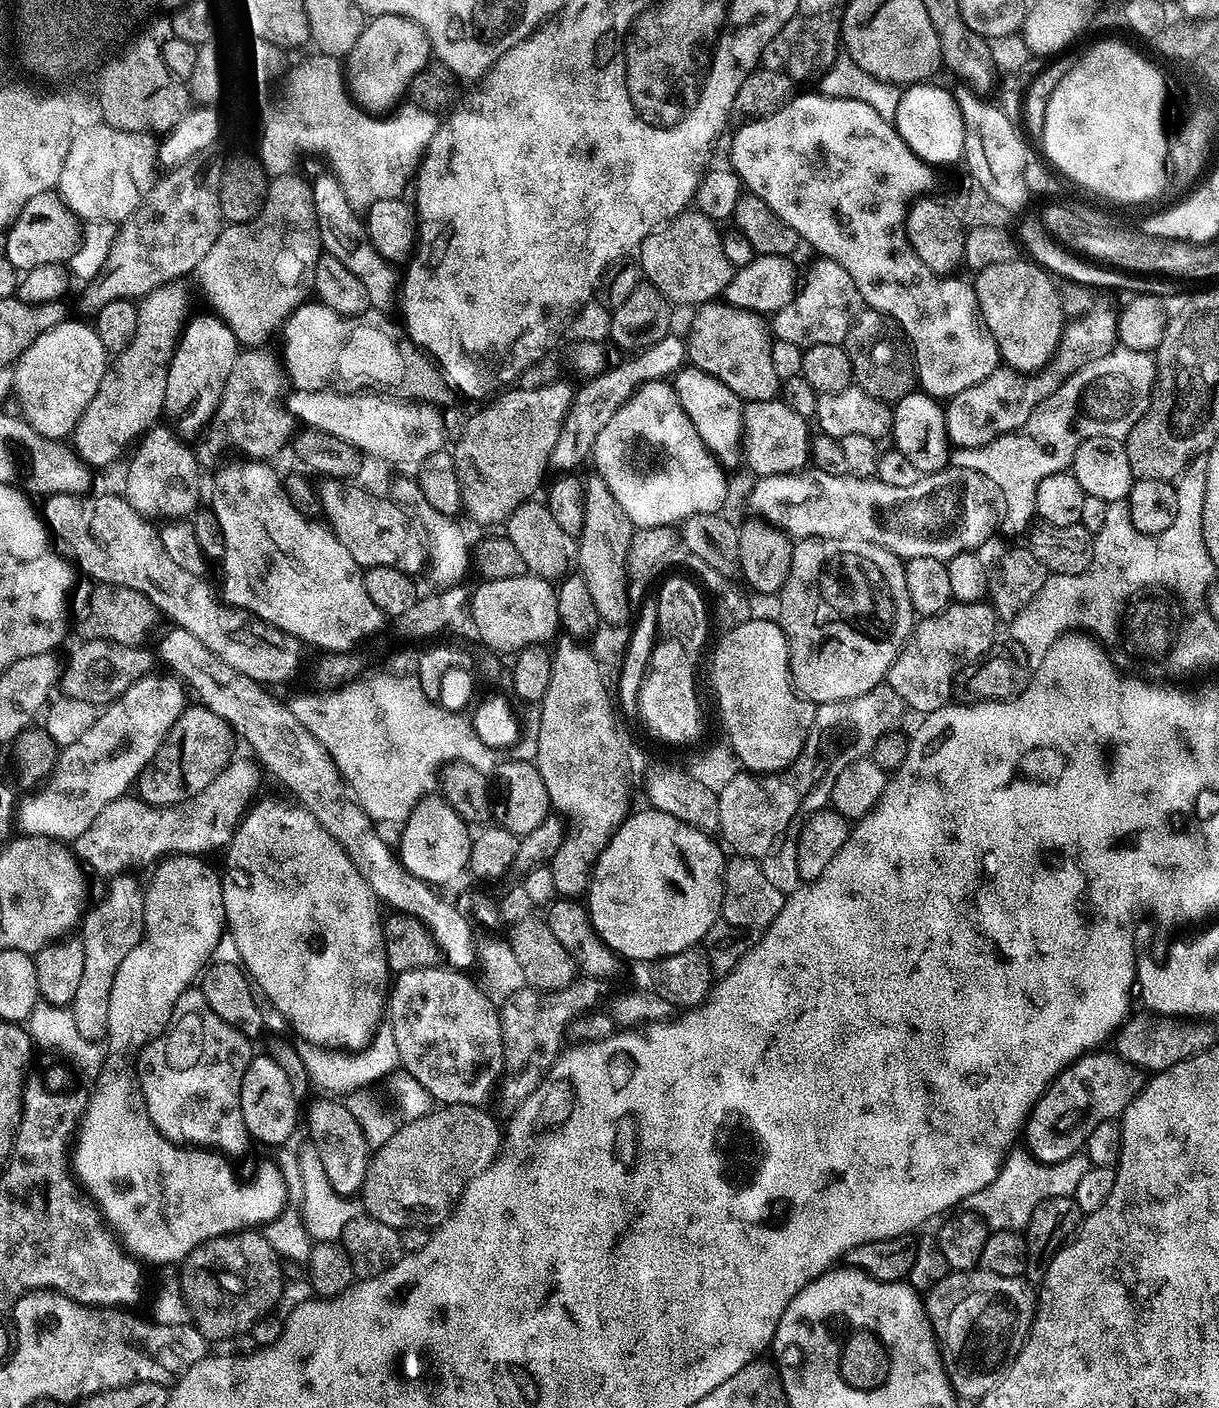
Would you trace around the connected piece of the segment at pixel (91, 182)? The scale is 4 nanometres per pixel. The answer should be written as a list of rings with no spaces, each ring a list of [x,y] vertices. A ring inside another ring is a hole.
[[[95,122],[96,124],[88,124],[85,128],[77,127],[72,134],[72,141],[66,150],[66,158],[59,161],[58,175],[54,181],[55,191],[58,193],[60,200],[65,208],[76,217],[77,221],[85,222],[84,220],[97,220],[100,224],[112,224],[111,226],[119,226],[125,220],[130,218],[130,214],[134,214],[134,210],[139,206],[142,199],[142,187],[140,183],[144,180],[144,140],[145,137],[139,132],[120,132],[116,128],[103,122]]]

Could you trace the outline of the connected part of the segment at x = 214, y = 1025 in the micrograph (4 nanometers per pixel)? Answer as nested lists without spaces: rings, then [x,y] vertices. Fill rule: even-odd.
[[[199,987],[185,990],[174,1006],[172,1020],[163,1034],[138,1054],[136,1071],[138,1087],[144,1092],[154,1126],[167,1140],[185,1146],[213,1146],[221,1153],[244,1152],[250,1145],[248,1127],[242,1118],[242,1078],[250,1066],[254,1049],[253,1041],[242,1035],[235,1024],[227,1024],[214,1010]]]

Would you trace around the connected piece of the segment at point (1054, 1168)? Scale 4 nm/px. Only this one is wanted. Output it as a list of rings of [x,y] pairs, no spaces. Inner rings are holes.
[[[1013,1147],[1012,1151],[1004,1157],[1004,1165],[998,1170],[998,1178],[990,1182],[990,1186],[982,1186],[978,1194],[970,1194],[963,1207],[983,1218],[993,1232],[1010,1230],[1018,1232],[1027,1229],[1030,1214],[1034,1214],[1034,1206],[1038,1202],[1046,1202],[1046,1198],[1062,1198],[1071,1196],[1078,1190],[1078,1182],[1092,1168],[1087,1155],[1077,1154],[1066,1158],[1062,1162],[1044,1164],[1035,1160],[1023,1147]]]

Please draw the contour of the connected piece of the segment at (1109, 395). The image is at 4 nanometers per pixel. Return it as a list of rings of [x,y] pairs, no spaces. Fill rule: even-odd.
[[[1113,347],[1098,358],[1082,365],[1077,372],[1067,376],[1049,396],[1041,400],[1040,405],[1033,410],[1030,418],[1017,432],[1007,432],[994,442],[982,448],[957,448],[951,453],[950,464],[954,468],[969,468],[995,484],[1004,484],[1002,492],[1008,492],[1005,500],[1016,504],[1016,488],[1024,488],[1024,484],[1038,484],[1042,478],[1050,474],[1065,471],[1071,465],[1072,454],[1076,447],[1086,438],[1114,438],[1124,440],[1128,432],[1147,413],[1152,405],[1152,393],[1156,387],[1156,357],[1151,352],[1139,352],[1129,348]],[[1012,476],[1020,480],[1020,484],[1012,484]]]

